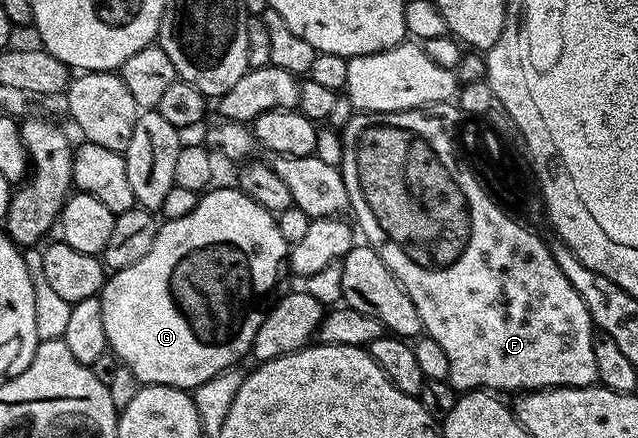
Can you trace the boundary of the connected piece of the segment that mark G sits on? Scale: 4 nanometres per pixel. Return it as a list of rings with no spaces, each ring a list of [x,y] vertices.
[[[210,187],[198,199],[191,214],[183,214],[183,218],[165,220],[157,229],[157,237],[151,250],[147,250],[147,254],[143,254],[143,258],[139,258],[139,262],[135,262],[135,266],[116,269],[106,279],[105,286],[99,293],[102,304],[103,330],[106,331],[108,351],[112,352],[124,367],[129,368],[131,374],[135,374],[135,378],[142,385],[162,384],[172,388],[192,390],[198,388],[203,382],[215,378],[221,372],[240,365],[242,363],[240,360],[245,355],[247,357],[250,355],[255,338],[259,334],[259,326],[263,326],[265,316],[275,303],[275,297],[278,295],[277,279],[280,278],[281,268],[283,272],[283,265],[287,260],[287,245],[277,229],[278,217],[259,202],[255,202],[247,193],[242,192],[240,187],[217,187]]]

